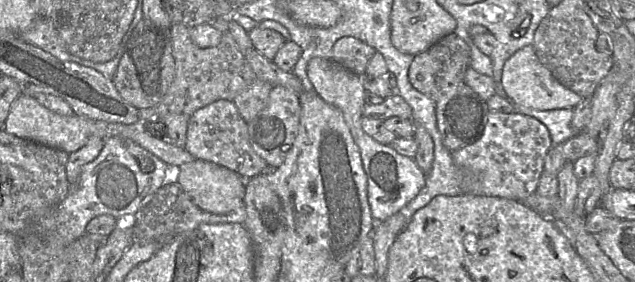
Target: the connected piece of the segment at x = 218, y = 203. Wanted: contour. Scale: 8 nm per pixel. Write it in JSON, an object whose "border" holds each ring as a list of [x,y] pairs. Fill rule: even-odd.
{"border":[[[194,160],[179,168],[177,182],[203,211],[226,215],[244,205],[245,180],[235,171],[203,160]]]}

